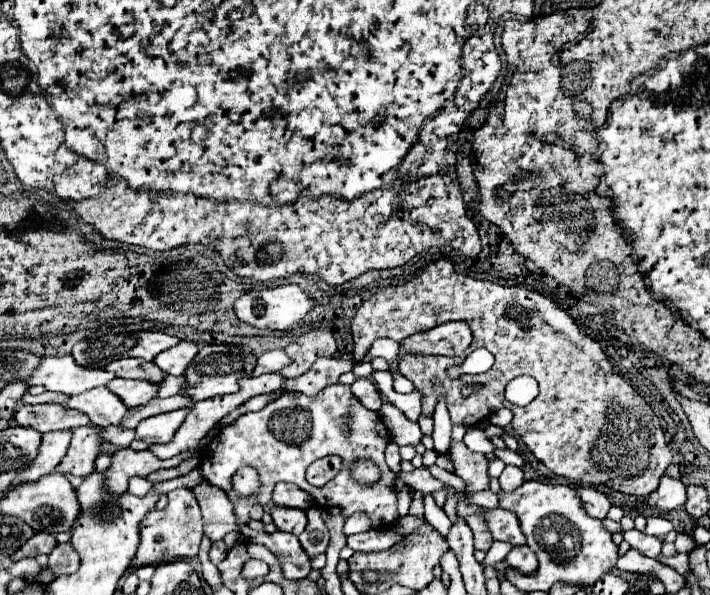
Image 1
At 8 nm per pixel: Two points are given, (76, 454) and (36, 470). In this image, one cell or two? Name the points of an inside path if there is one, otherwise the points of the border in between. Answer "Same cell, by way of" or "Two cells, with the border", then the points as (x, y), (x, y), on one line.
Two cells, with the border (55, 472), (57, 465), (59, 465), (61, 459), (65, 456), (65, 453), (67, 453), (67, 449), (69, 448), (72, 439), (72, 430)

